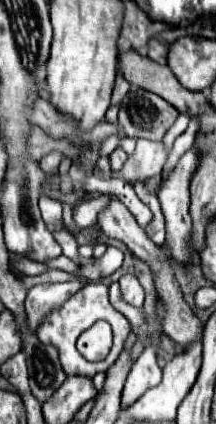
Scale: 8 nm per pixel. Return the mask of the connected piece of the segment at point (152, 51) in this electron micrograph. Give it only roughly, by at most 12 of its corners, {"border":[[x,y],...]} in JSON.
{"border":[[158,39],[148,41],[148,57],[166,65],[168,47]]}

